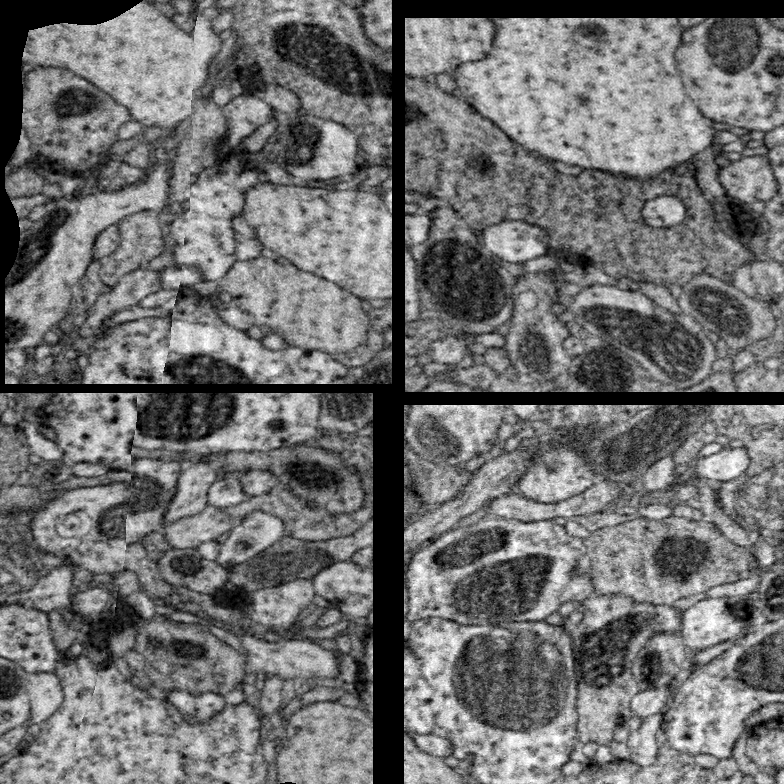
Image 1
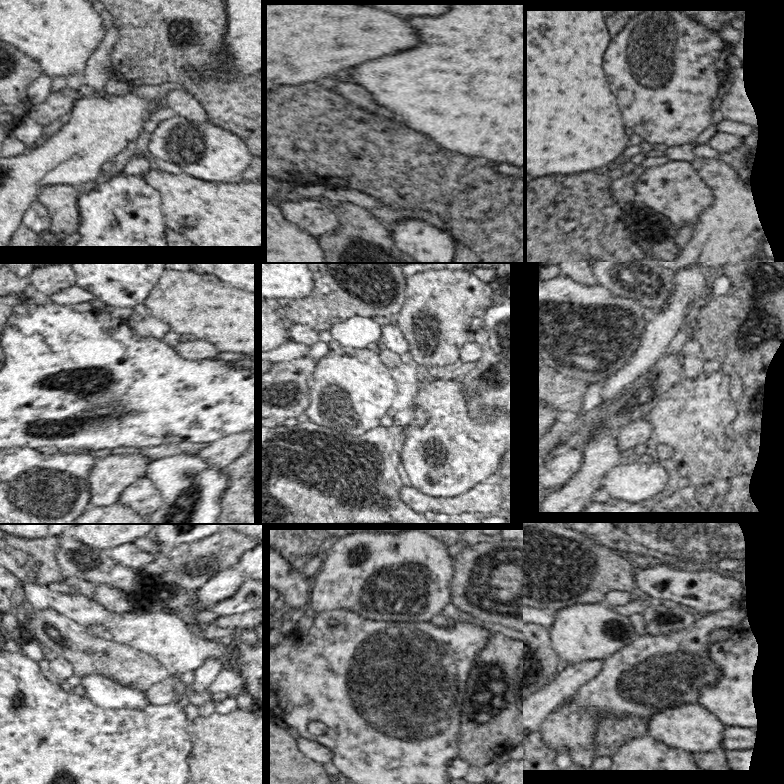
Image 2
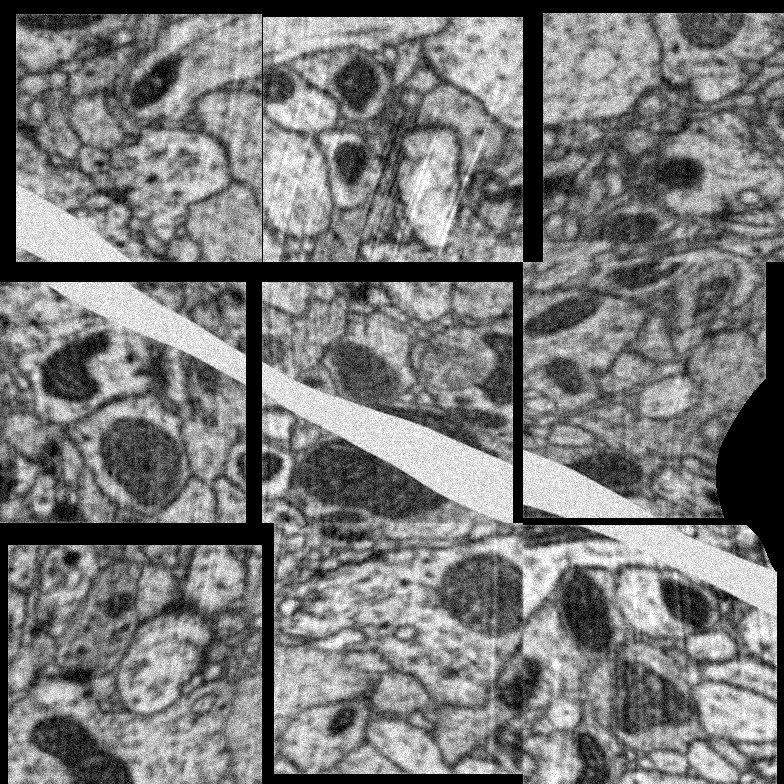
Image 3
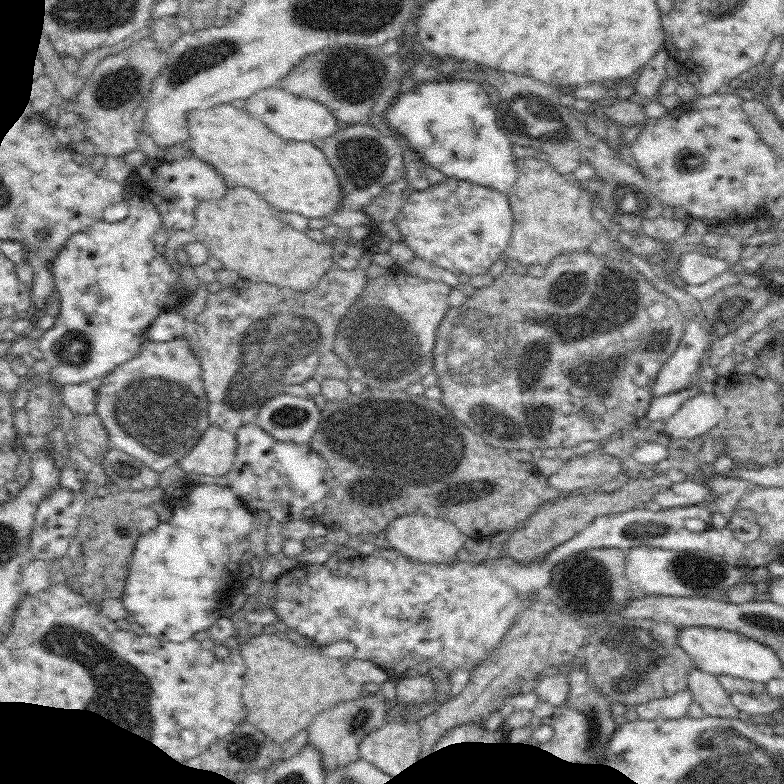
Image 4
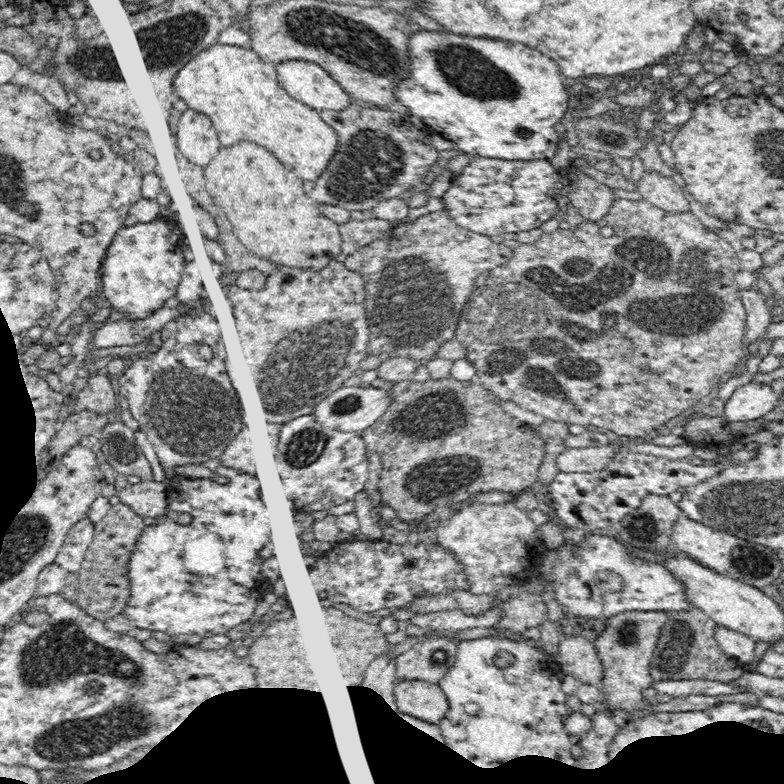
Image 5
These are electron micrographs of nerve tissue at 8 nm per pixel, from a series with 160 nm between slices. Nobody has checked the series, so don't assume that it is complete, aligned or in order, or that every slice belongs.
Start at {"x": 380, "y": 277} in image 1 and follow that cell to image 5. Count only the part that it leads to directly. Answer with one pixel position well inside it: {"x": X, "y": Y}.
{"x": 240, "y": 94}

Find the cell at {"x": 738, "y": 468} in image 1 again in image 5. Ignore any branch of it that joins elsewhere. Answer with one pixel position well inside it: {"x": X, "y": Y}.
{"x": 753, "y": 401}

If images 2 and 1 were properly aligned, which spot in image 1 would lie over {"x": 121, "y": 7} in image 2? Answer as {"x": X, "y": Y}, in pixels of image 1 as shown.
{"x": 221, "y": 13}

